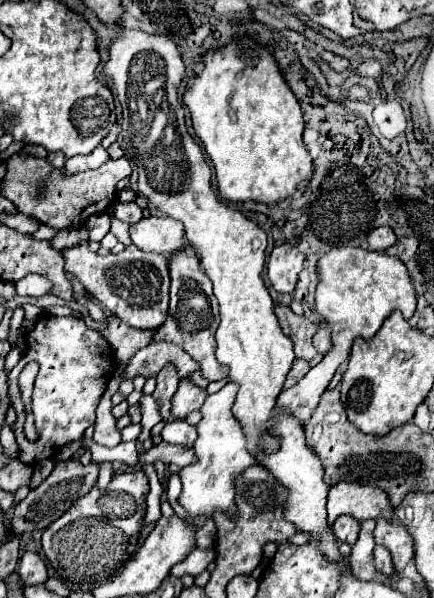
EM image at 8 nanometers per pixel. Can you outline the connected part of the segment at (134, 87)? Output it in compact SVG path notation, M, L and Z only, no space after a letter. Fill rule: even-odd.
M127 24L115 28L115 32L117 32L117 38L113 40L113 44L111 44L111 48L109 48L111 58L109 58L109 62L105 64L105 70L103 70L103 72L105 72L105 76L113 78L113 86L115 86L115 90L117 90L117 100L119 100L119 104L121 104L121 108L123 108L123 140L127 140L127 144L125 144L125 154L127 154L129 158L133 158L135 164L137 164L137 170L139 170L139 194L143 194L143 196L149 200L149 204L155 206L157 210L161 210L163 214L167 214L167 216L171 216L171 218L183 222L183 226L185 226L185 238L187 238L187 242L191 244L193 252L201 258L201 266L203 266L205 274L209 276L209 280L213 282L213 294L215 294L215 298L219 300L219 312L221 312L221 322L219 322L219 328L217 328L217 360L229 366L229 378L231 378L233 382L239 384L239 394L237 394L235 404L233 404L233 416L235 416L235 420L237 420L237 422L243 426L243 430L245 430L249 454L257 460L257 464L265 466L265 468L269 470L269 474L287 490L283 518L285 518L287 522L291 522L291 524L297 528L297 532L309 534L309 536L311 536L311 542L317 544L317 550L319 550L329 562L333 562L333 564L343 562L343 556L339 554L339 548L337 548L337 538L331 534L331 530L329 530L329 526L327 526L325 502L327 502L329 486L323 482L325 466L321 464L321 460L317 458L317 454L315 454L311 448L307 448L303 424L301 424L297 418L293 418L285 408L277 408L277 398L279 398L279 394L283 392L283 384L285 384L285 378L287 378L287 374L289 374L289 370L291 370L291 366L293 366L295 352L293 352L293 342L291 342L291 338L287 338L287 336L283 334L283 330L281 330L281 326L279 326L279 322L277 322L277 316L275 316L275 312L273 312L273 300L271 300L269 290L265 288L265 282L263 282L263 278L261 278L263 264L265 264L267 234L265 234L255 222L251 222L249 218L245 218L237 208L231 208L231 206L227 206L225 202L221 202L221 200L215 196L213 188L211 188L211 168L209 168L209 164L205 162L199 144L191 138L191 134L189 134L187 128L185 128L185 114L183 114L183 106L181 106L179 96L177 96L177 88L179 88L179 84L181 84L181 78L183 78L183 72L185 72L185 64L183 64L183 60L181 60L181 52L179 52L177 46L171 42L171 38L161 36L161 34L145 34L145 32L141 32L141 30L129 28ZM263 434L271 434L271 436L275 436L275 438L279 440L279 450L277 450L277 452L271 452L271 454L265 454L265 452L263 452L263 446L261 446L261 436L263 436Z

